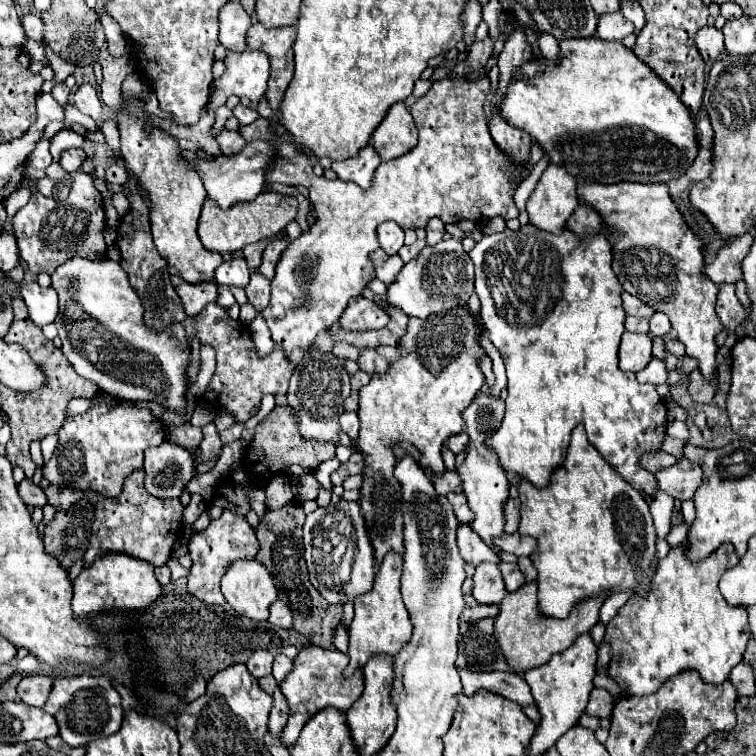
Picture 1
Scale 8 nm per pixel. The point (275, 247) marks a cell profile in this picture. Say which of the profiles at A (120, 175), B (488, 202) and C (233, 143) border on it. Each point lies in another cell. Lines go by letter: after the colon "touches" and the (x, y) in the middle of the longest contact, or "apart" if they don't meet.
A: apart
B: touches (278, 259)
C: apart

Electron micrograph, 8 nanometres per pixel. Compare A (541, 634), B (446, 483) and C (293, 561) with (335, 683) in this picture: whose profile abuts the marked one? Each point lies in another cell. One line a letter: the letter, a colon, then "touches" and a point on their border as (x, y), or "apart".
A: apart
B: apart
C: touches (320, 646)

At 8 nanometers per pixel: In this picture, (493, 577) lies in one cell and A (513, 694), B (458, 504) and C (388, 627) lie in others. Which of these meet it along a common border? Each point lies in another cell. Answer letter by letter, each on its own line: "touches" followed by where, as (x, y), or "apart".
A: apart
B: apart
C: apart

